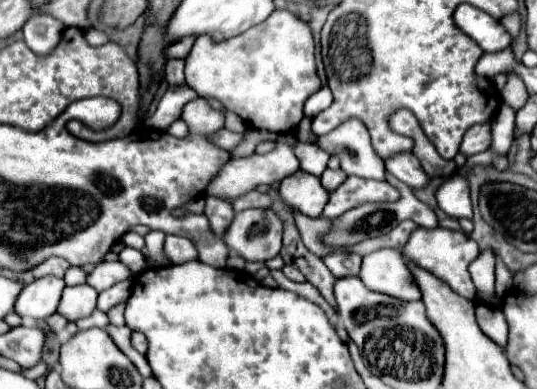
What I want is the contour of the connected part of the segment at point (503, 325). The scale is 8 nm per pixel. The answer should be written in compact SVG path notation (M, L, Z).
M476 305L476 321L478 321L480 329L492 341L496 341L502 349L506 347L506 341L508 341L508 323L506 323L504 313L500 313L500 309L490 307L490 305Z

